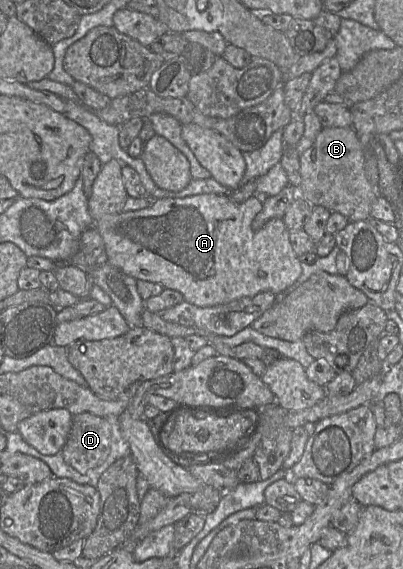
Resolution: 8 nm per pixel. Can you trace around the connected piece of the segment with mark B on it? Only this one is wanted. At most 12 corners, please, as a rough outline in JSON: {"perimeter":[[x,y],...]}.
{"perimeter":[[323,127],[300,154],[298,195],[368,220],[377,191],[353,127]]}

